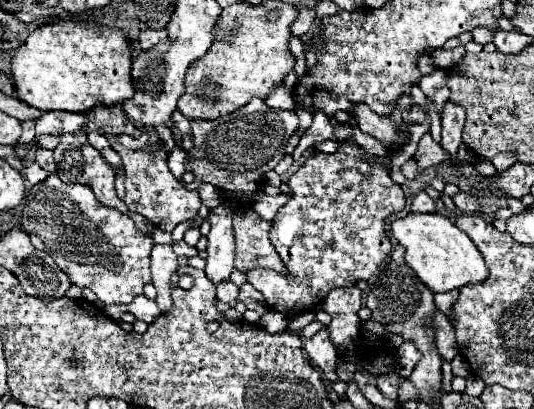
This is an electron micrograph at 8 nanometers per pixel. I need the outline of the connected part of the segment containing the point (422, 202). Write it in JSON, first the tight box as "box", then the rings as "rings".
{"box":[412,191,436,213],"rings":[[[420,191],[414,201],[412,201],[412,211],[422,211],[422,213],[434,213],[436,205],[432,201],[432,197],[426,191]]]}

